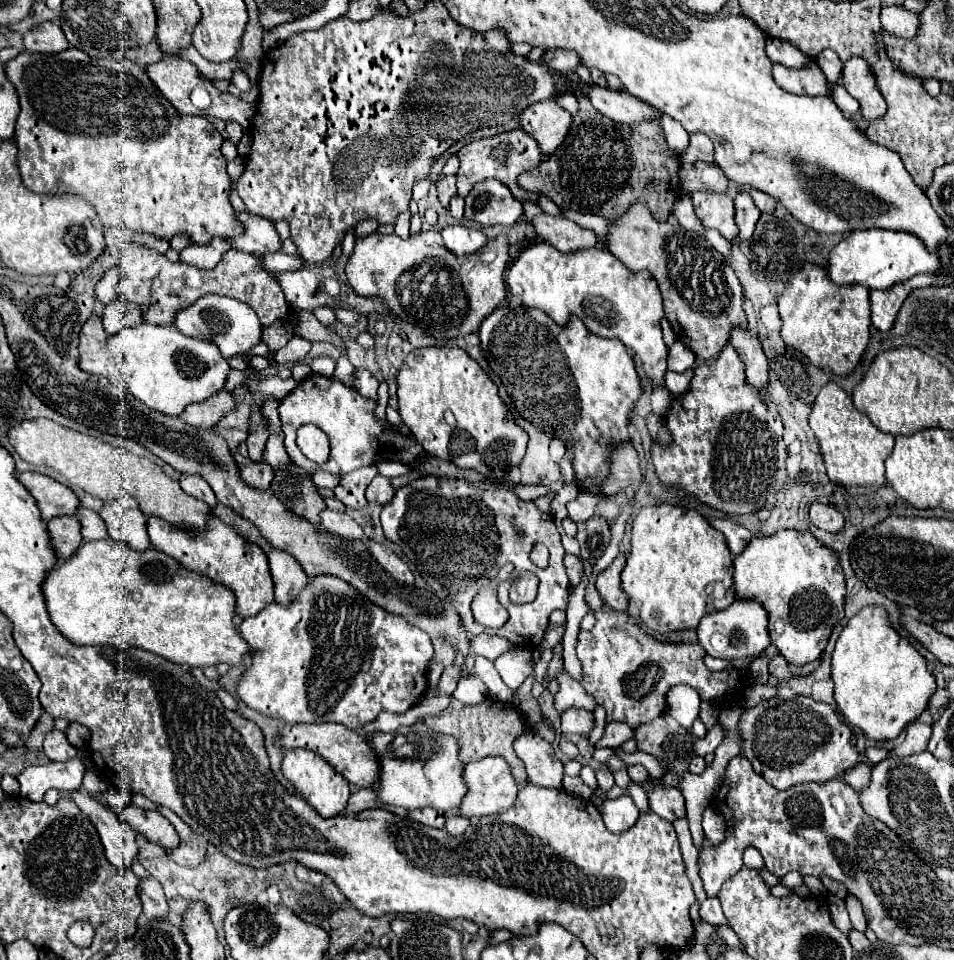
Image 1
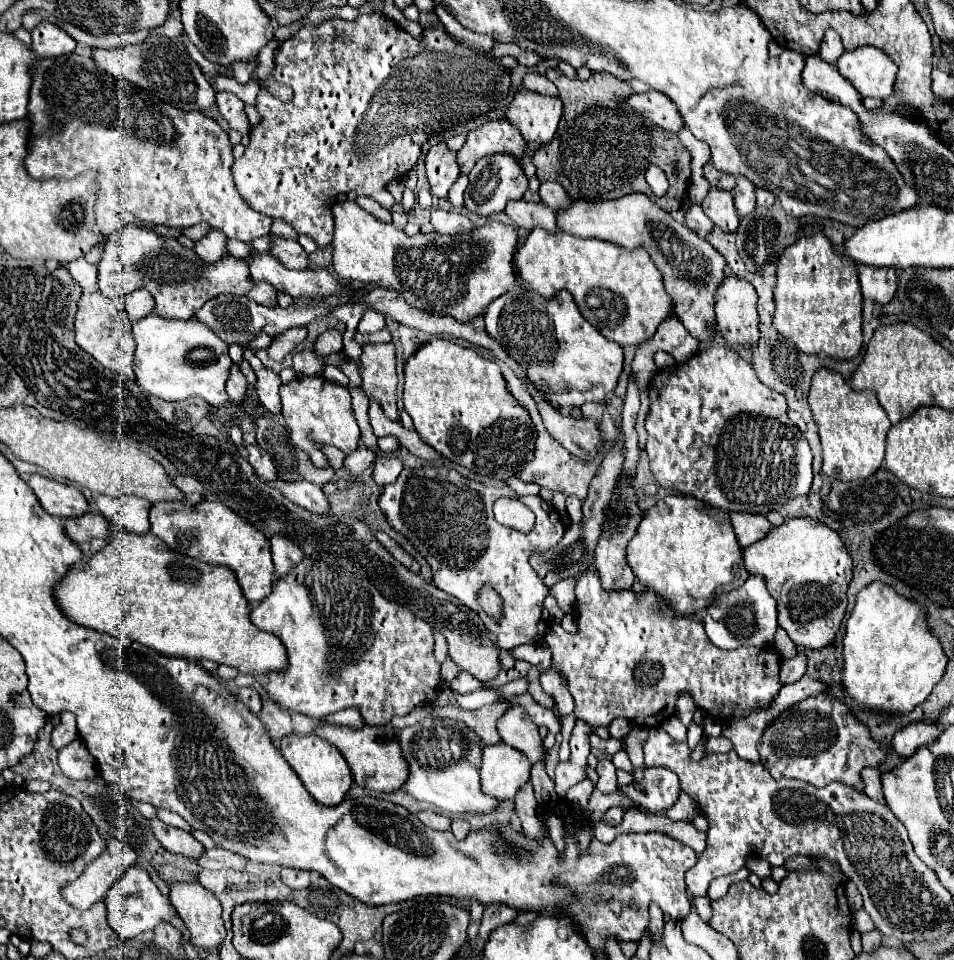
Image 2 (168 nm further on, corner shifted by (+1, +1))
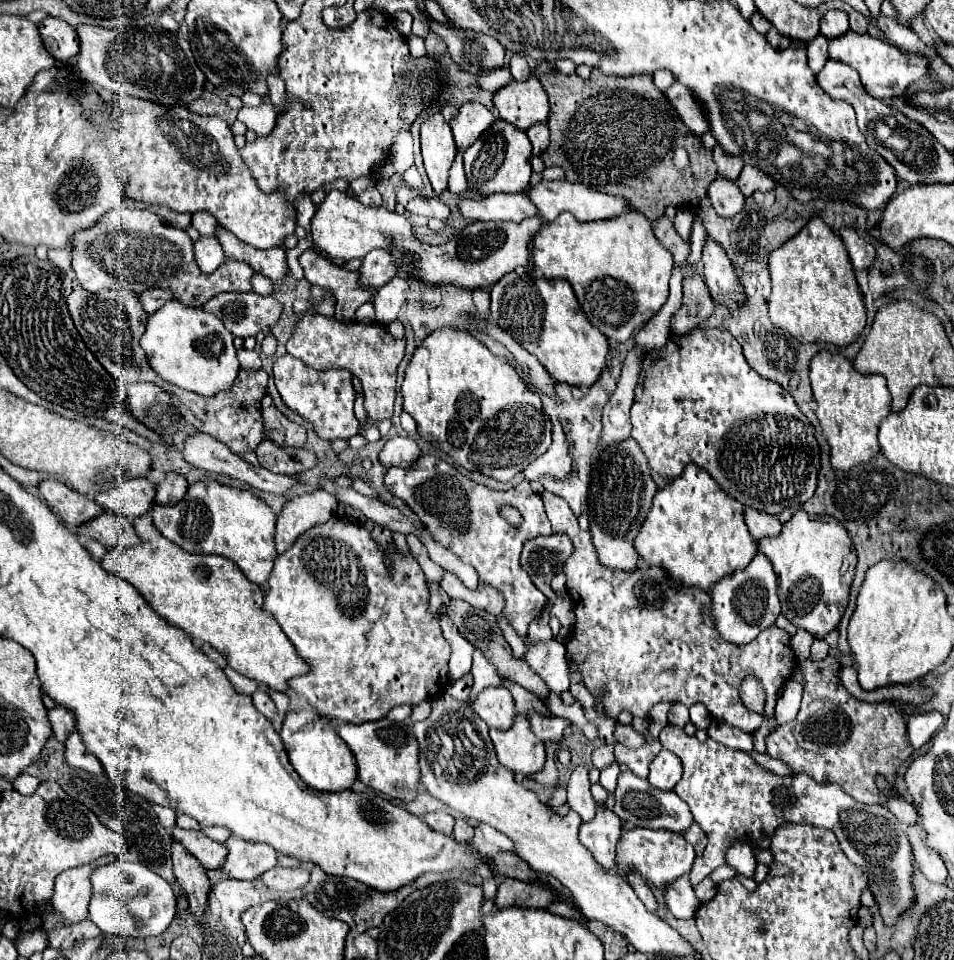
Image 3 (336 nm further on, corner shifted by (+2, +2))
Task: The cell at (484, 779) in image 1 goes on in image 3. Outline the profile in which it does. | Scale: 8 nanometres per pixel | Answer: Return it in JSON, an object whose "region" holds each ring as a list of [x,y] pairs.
{"region":[[[518,715],[508,731],[490,729],[490,739],[496,747],[496,757],[502,767],[510,767],[514,775],[530,777],[542,771],[546,761],[544,743],[530,731],[524,715]]]}

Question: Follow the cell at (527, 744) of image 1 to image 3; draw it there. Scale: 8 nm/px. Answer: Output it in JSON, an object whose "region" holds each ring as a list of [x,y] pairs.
{"region":[[[490,687],[484,689],[472,709],[480,715],[480,719],[498,731],[506,731],[510,723],[514,723],[518,711],[514,707],[512,693],[506,687]]]}

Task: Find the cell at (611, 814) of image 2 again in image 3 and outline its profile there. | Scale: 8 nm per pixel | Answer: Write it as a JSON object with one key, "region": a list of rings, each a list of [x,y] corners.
{"region":[[[598,807],[596,817],[580,827],[580,843],[592,851],[596,863],[606,872],[615,868],[614,849],[620,839],[622,821],[606,807]]]}

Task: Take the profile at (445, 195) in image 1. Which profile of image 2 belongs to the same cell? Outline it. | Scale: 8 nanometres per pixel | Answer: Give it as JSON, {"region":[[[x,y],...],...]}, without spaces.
{"region":[[[445,142],[429,148],[425,156],[425,172],[431,184],[431,194],[445,198],[453,182],[459,178],[459,164],[455,160],[457,152],[451,150]]]}

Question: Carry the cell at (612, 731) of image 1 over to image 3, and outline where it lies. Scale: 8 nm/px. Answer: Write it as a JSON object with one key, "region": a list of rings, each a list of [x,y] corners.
{"region":[[[666,725],[660,731],[660,743],[662,749],[668,749],[680,757],[684,775],[674,791],[688,803],[694,821],[708,837],[704,853],[694,859],[692,871],[688,873],[692,885],[698,885],[710,877],[714,869],[726,865],[726,851],[736,841],[768,851],[772,833],[786,823],[796,823],[834,831],[846,857],[856,867],[866,867],[864,871],[868,875],[874,899],[880,903],[884,925],[894,925],[902,913],[914,907],[914,855],[910,851],[910,841],[906,839],[906,831],[900,821],[884,805],[858,803],[838,785],[820,785],[808,775],[778,777],[758,767],[744,751],[724,747],[712,739],[700,743],[696,737],[688,737],[684,729],[676,725]]]}

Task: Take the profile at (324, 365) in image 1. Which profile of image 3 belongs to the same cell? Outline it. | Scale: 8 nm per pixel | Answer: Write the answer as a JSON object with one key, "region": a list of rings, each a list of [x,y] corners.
{"region":[[[312,249],[304,251],[298,261],[310,283],[334,291],[334,319],[338,319],[338,323],[350,323],[350,319],[354,319],[356,309],[372,299],[372,291],[358,287],[358,271],[346,271],[342,267],[336,267]]]}

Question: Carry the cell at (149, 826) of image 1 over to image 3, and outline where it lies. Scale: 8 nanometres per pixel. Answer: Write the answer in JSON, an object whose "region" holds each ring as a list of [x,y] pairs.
{"region":[[[180,827],[172,829],[172,839],[182,843],[206,869],[218,869],[224,863],[226,847],[202,835],[200,831],[186,831]]]}

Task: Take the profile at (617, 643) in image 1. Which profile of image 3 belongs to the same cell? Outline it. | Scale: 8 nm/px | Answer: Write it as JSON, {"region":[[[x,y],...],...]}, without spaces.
{"region":[[[544,491],[542,493],[546,515],[552,523],[552,529],[556,533],[566,533],[574,543],[574,553],[566,561],[564,573],[566,573],[566,589],[574,607],[576,621],[570,629],[570,637],[566,641],[566,653],[570,667],[580,673],[580,683],[592,693],[594,699],[602,699],[602,707],[608,717],[616,719],[622,711],[630,711],[632,717],[648,719],[650,711],[658,703],[684,703],[686,707],[694,703],[704,703],[712,717],[734,725],[742,729],[744,733],[752,733],[760,727],[762,715],[756,711],[750,711],[742,697],[740,697],[740,685],[744,677],[754,675],[762,687],[764,687],[764,713],[774,715],[778,693],[782,691],[784,683],[790,679],[796,661],[790,649],[790,637],[778,629],[776,625],[768,627],[748,645],[734,645],[718,637],[714,631],[714,621],[710,615],[712,601],[710,595],[704,591],[698,591],[694,587],[678,587],[676,581],[666,575],[666,571],[658,567],[648,567],[644,571],[612,571],[598,563],[596,549],[592,545],[592,535],[588,531],[582,531],[578,525],[576,515],[570,511],[568,503],[562,497],[556,497],[554,493]]]}

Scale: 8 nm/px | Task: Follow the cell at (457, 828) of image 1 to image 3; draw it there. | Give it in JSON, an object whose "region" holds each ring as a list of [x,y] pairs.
{"region":[[[456,819],[456,825],[454,825],[454,839],[460,841],[460,843],[468,843],[474,835],[474,829],[468,821],[464,819]]]}

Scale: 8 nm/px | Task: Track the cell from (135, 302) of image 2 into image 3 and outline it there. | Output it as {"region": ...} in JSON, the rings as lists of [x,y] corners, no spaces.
{"region":[[[150,289],[150,291],[140,293],[138,299],[140,299],[140,303],[142,303],[142,309],[150,315],[150,313],[154,313],[156,309],[160,309],[166,301],[170,301],[172,295],[170,295],[170,291],[164,291],[164,289]]]}

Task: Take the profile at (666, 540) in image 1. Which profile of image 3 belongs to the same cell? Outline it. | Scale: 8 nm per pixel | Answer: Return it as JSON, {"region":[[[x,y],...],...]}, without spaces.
{"region":[[[688,465],[684,473],[654,495],[652,509],[634,539],[642,561],[662,567],[670,577],[686,587],[710,591],[710,587],[736,569],[746,569],[758,553],[756,541],[748,533],[742,517],[744,507],[714,483],[700,467]]]}

